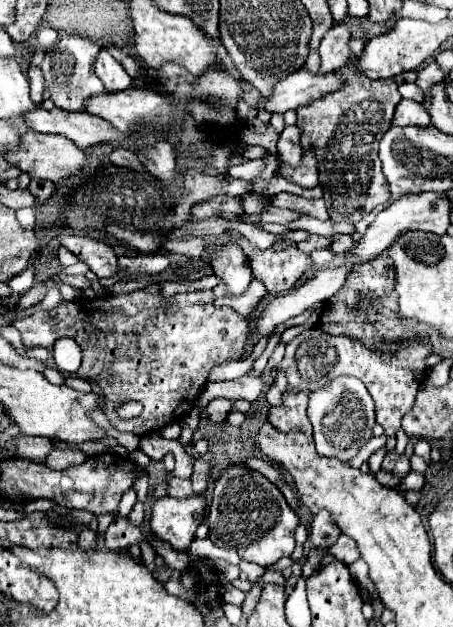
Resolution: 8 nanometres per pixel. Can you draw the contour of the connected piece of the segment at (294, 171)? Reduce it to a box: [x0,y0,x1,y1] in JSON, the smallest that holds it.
[277,149,319,189]

